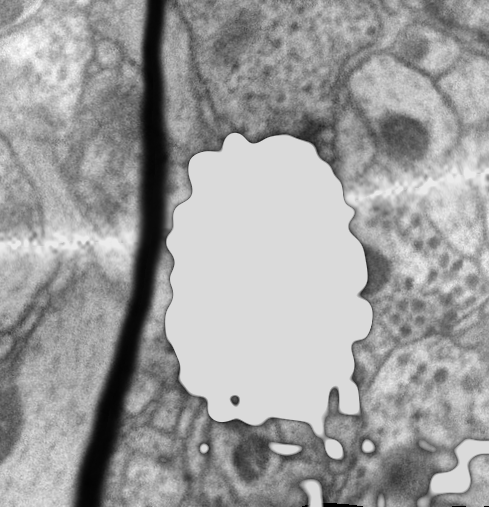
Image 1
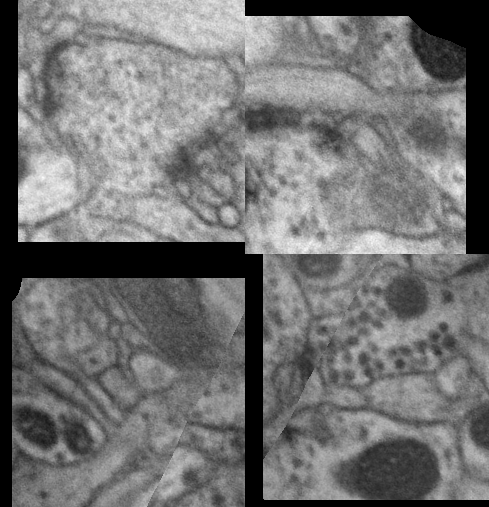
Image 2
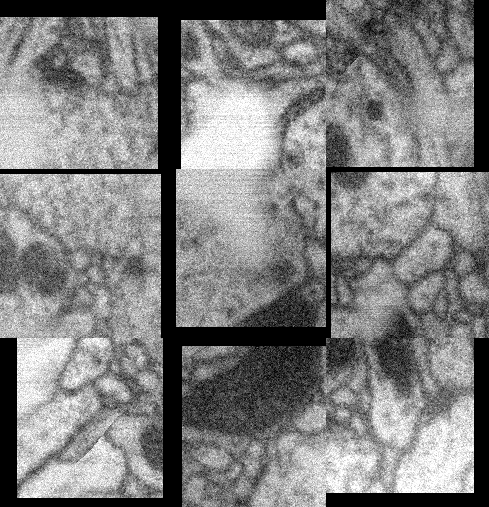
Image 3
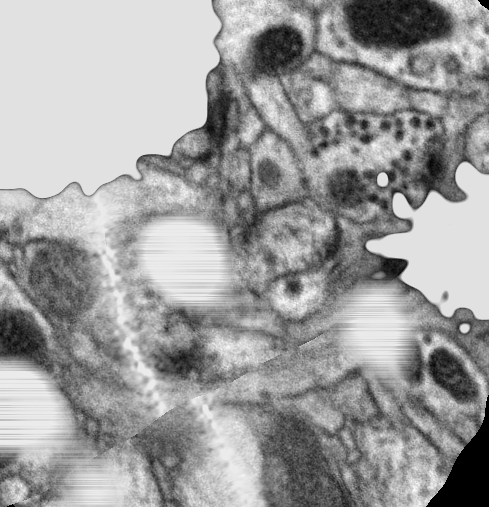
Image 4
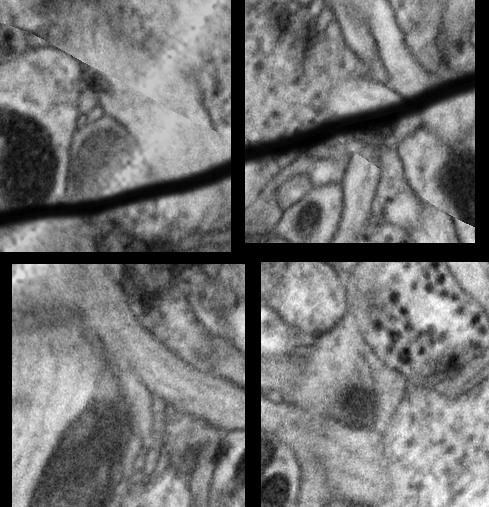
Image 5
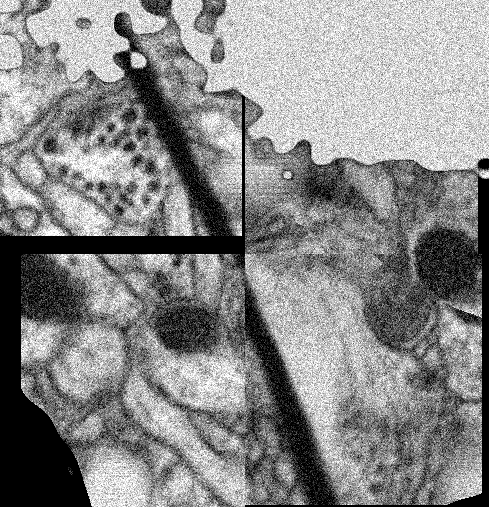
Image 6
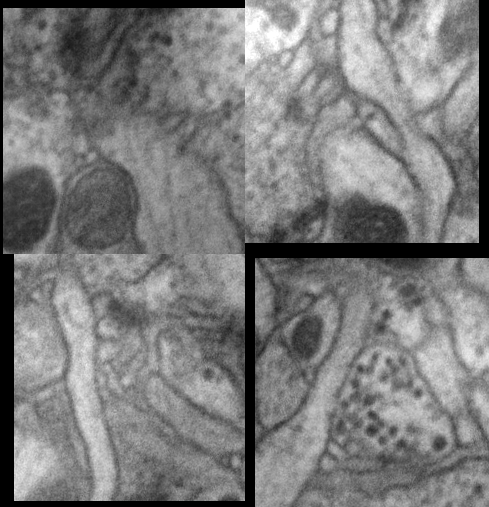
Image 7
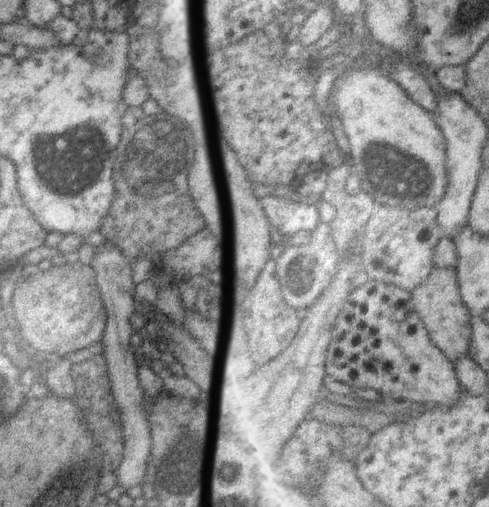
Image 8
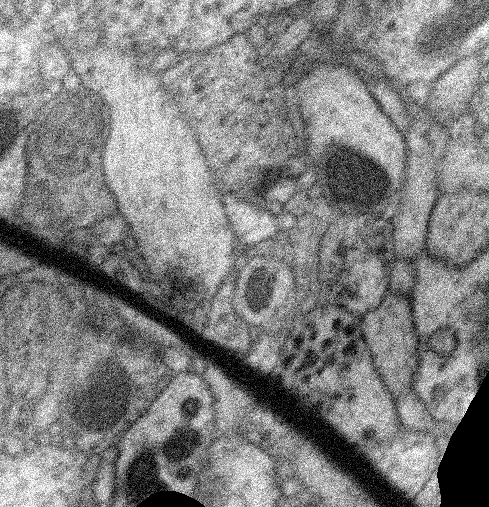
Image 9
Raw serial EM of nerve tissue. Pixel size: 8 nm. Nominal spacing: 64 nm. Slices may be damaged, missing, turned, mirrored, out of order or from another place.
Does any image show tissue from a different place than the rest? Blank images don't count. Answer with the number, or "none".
3

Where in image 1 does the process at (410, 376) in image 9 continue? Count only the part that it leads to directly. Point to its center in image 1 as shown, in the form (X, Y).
(455, 210)

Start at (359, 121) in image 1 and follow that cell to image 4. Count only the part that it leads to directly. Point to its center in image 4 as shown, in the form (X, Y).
(268, 96)

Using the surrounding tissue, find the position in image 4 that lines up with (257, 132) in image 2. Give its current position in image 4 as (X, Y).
(177, 351)

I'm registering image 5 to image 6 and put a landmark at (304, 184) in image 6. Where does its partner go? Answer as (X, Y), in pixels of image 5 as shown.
(132, 244)

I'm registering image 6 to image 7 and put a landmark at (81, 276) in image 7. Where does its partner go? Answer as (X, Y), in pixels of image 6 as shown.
(371, 211)

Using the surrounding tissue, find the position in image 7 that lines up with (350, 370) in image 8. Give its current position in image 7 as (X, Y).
(355, 434)

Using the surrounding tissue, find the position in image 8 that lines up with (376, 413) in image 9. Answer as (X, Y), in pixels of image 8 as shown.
(440, 382)

